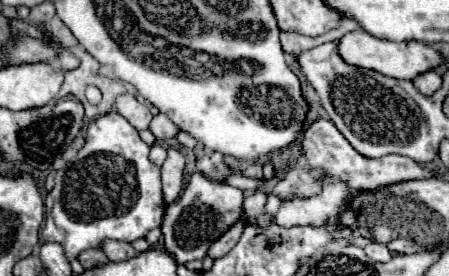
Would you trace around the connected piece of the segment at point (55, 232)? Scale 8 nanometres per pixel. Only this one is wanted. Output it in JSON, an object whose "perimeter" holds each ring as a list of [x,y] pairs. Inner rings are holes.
{"perimeter":[[[110,112],[110,114],[100,116],[98,120],[94,120],[94,122],[88,126],[88,130],[86,130],[86,144],[84,144],[84,148],[80,148],[80,152],[76,154],[76,160],[74,160],[74,162],[70,162],[64,170],[56,172],[56,184],[54,184],[54,188],[50,190],[50,194],[46,196],[46,210],[48,210],[48,218],[46,218],[46,226],[44,226],[44,230],[42,230],[44,238],[46,238],[48,242],[58,242],[58,244],[62,244],[62,246],[64,246],[64,250],[66,250],[68,260],[74,260],[74,258],[78,258],[78,254],[80,254],[80,252],[84,252],[84,250],[88,250],[88,248],[100,248],[104,240],[134,242],[134,240],[138,240],[138,238],[144,238],[150,230],[158,228],[158,226],[162,224],[162,218],[164,218],[166,202],[164,202],[162,186],[160,186],[160,168],[148,160],[148,154],[150,154],[150,146],[142,142],[142,138],[138,136],[138,130],[136,130],[136,128],[134,128],[134,126],[132,126],[124,116],[120,116],[118,112]]]}

